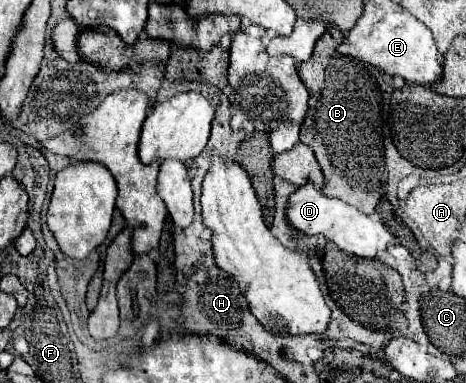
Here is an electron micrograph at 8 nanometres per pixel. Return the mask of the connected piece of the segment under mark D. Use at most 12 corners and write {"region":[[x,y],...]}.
{"region":[[295,189],[285,217],[303,235],[325,235],[349,255],[375,259],[395,237],[381,221]]}

